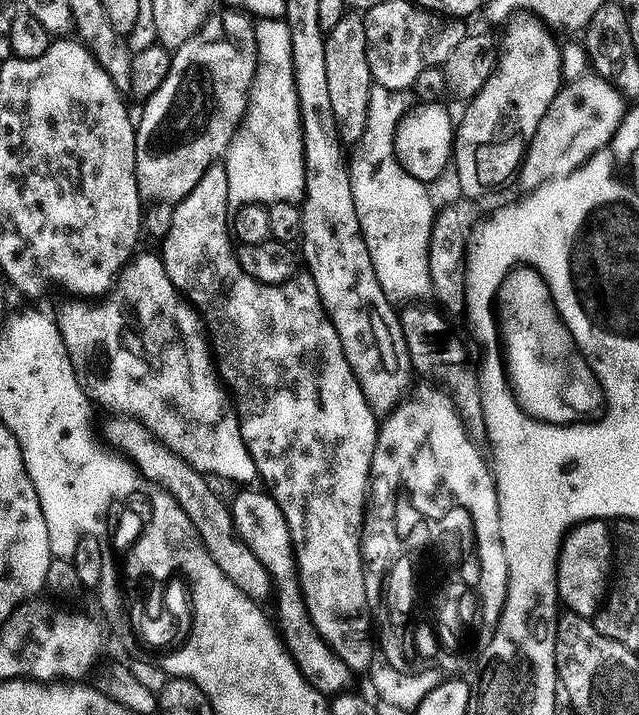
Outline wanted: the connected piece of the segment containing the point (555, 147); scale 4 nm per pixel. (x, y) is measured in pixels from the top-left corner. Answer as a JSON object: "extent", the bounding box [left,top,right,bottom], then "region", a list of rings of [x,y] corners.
{"extent":[531,76,623,177],"region":[[[592,76],[577,78],[568,84],[568,88],[564,88],[564,96],[556,100],[556,112],[548,116],[548,124],[540,125],[544,135],[532,142],[531,155],[536,157],[535,169],[563,177],[566,171],[582,167],[593,153],[607,147],[623,120],[622,98],[616,96],[608,84],[592,80]]]}

